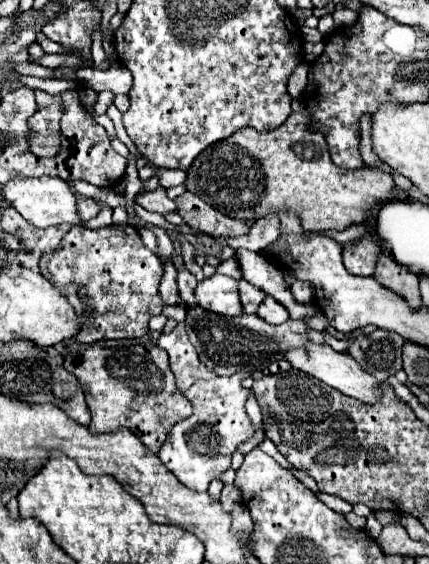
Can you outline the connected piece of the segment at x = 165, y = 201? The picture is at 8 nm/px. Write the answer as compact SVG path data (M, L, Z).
M158 188L158 190L146 192L146 194L138 196L136 202L138 202L140 206L144 206L146 210L150 210L150 212L158 212L158 214L162 214L162 216L178 212L174 200L170 200L170 198L166 196L166 190L164 190L164 188Z

